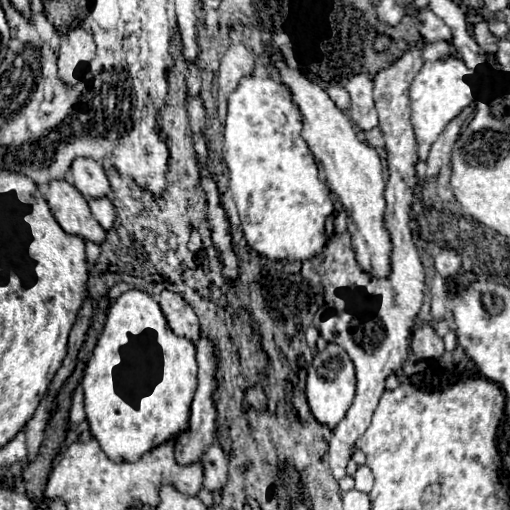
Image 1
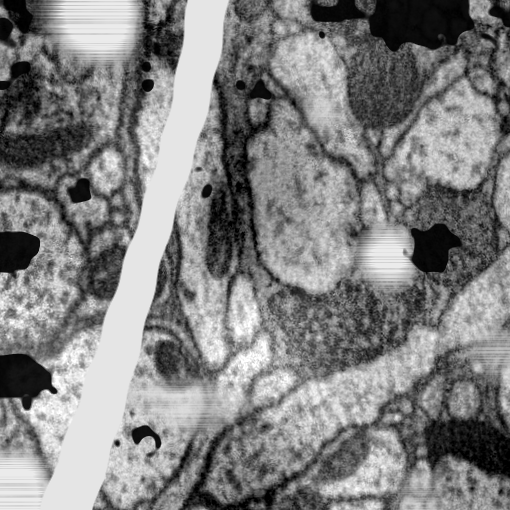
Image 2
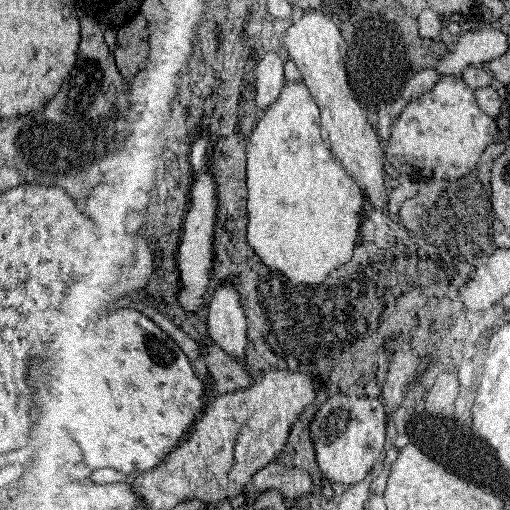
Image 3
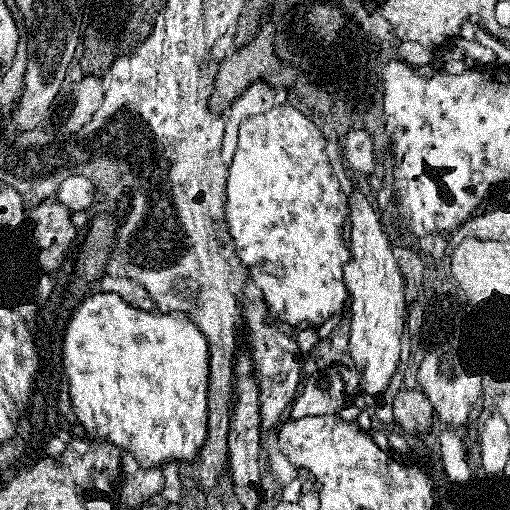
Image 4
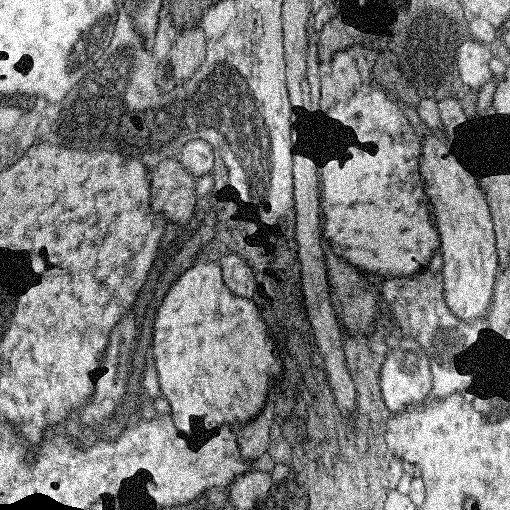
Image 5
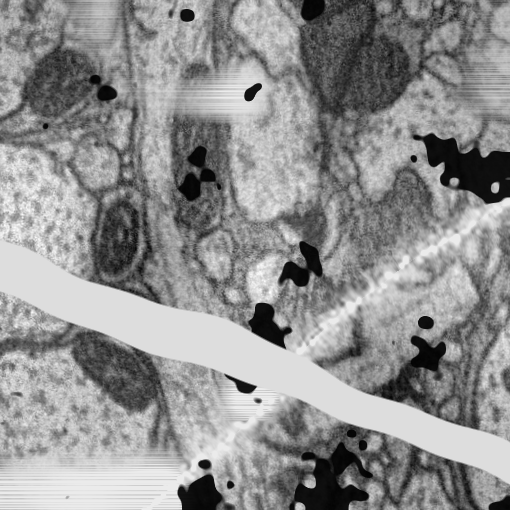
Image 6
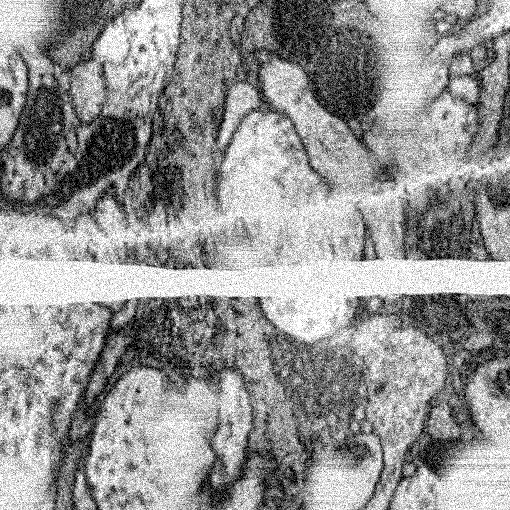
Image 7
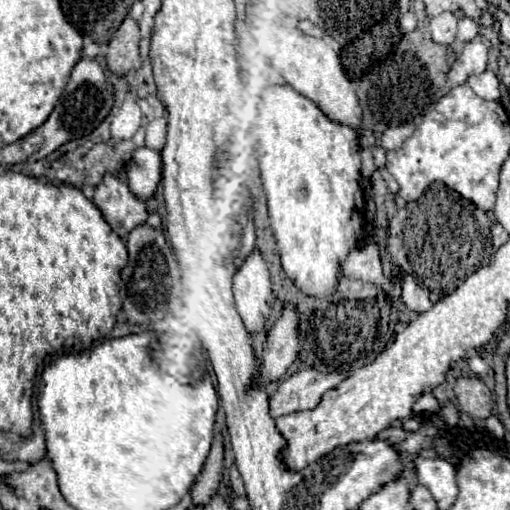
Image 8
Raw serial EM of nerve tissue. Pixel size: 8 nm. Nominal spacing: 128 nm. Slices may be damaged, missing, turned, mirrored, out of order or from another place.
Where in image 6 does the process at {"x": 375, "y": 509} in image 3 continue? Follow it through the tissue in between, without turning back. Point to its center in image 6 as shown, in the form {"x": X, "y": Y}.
{"x": 376, "y": 492}

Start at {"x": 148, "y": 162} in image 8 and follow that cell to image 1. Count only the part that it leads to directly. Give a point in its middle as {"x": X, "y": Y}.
{"x": 89, "y": 178}

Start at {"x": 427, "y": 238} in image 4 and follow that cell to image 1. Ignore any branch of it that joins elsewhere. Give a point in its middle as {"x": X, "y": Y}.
{"x": 445, "y": 192}

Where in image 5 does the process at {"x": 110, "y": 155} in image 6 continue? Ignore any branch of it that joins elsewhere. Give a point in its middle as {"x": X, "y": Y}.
{"x": 173, "y": 193}

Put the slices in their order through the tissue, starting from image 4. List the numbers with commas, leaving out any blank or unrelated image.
4, 5, 1, 7, 3, 2, 8, 6

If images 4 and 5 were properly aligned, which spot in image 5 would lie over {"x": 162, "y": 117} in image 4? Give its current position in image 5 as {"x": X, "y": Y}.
{"x": 259, "y": 88}

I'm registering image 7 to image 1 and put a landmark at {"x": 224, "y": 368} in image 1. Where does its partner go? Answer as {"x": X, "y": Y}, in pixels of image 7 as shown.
{"x": 247, "y": 447}

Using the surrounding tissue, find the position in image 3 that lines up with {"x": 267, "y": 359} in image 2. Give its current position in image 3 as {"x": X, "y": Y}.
{"x": 251, "y": 342}

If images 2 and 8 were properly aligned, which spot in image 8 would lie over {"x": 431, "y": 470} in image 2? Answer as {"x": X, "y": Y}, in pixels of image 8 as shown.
{"x": 450, "y": 467}

